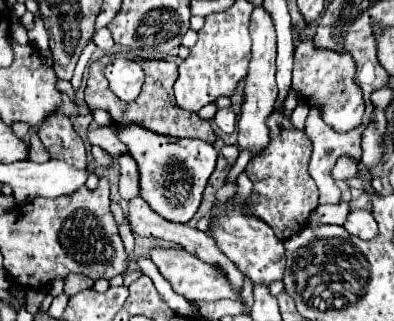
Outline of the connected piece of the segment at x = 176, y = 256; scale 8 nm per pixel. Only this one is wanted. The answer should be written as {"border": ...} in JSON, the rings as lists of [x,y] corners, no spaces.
{"border":[[[152,248],[148,256],[158,266],[160,274],[172,284],[172,290],[176,294],[188,298],[188,300],[204,300],[204,302],[214,302],[214,300],[220,300],[220,298],[240,300],[238,292],[234,292],[230,288],[226,276],[218,268],[212,268],[210,264],[194,258],[184,248]]]}

